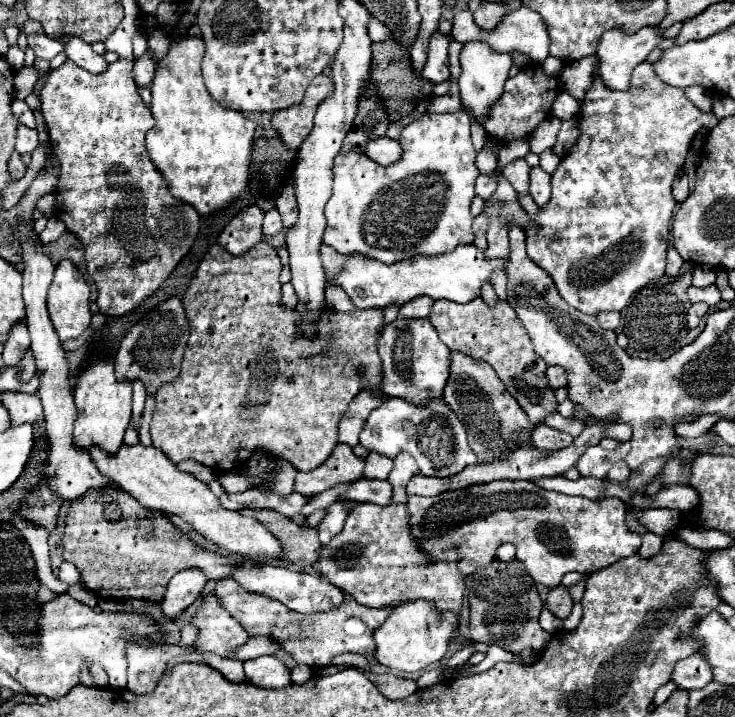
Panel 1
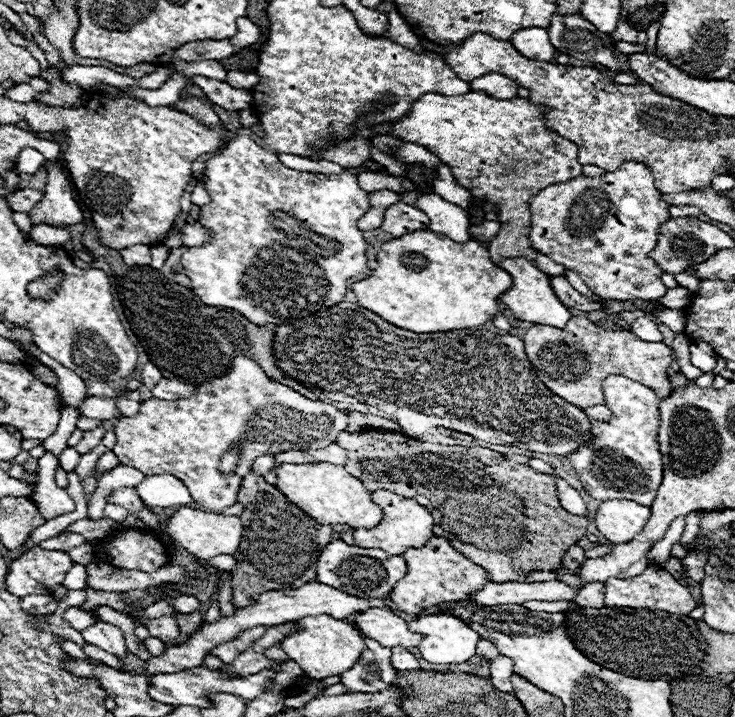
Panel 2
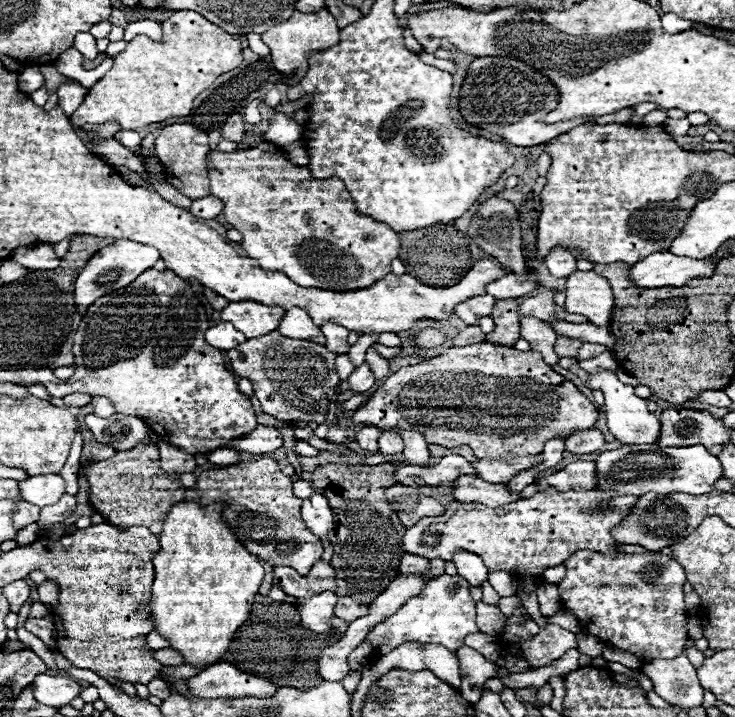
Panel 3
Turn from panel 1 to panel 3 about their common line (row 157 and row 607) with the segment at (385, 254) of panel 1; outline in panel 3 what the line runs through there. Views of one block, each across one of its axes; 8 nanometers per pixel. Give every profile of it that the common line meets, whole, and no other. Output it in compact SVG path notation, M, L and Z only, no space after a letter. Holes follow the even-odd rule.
M442 574L426 584L426 588L410 598L394 616L386 618L368 634L366 640L372 642L372 658L380 658L392 648L398 648L404 642L420 644L444 644L448 650L456 650L464 644L464 638L472 632L478 632L476 622L476 602L470 598L470 584L462 576ZM340 596L338 598L338 604L336 604L336 610L334 610L334 616L346 620L346 622L352 622L360 616L364 616L368 612L368 604L358 604L354 600L350 600L348 596Z

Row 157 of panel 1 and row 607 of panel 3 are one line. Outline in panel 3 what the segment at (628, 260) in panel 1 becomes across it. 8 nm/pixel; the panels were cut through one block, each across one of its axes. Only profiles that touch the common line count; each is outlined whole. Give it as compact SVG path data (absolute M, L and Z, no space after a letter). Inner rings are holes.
M578 550L566 562L566 578L558 584L560 602L566 610L570 610L582 624L584 630L598 636L606 644L626 650L640 660L654 658L672 658L684 652L684 644L688 640L686 628L686 606L682 586L686 582L684 568L666 554L646 552L646 554L622 554L622 556L606 556L594 550Z

